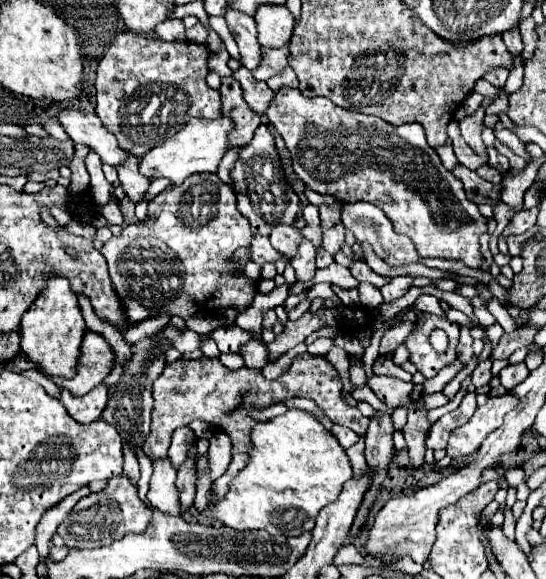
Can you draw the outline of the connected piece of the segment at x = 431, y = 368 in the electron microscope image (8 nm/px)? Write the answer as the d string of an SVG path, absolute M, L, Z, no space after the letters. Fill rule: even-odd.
M427 315L425 323L415 323L415 329L405 339L405 343L407 343L407 349L411 351L409 361L413 361L425 377L433 377L443 367L451 365L457 359L455 347L459 343L459 325L451 323L449 319L437 317L437 315ZM437 327L445 329L445 333L449 337L449 349L445 353L437 353L429 343L429 333Z

